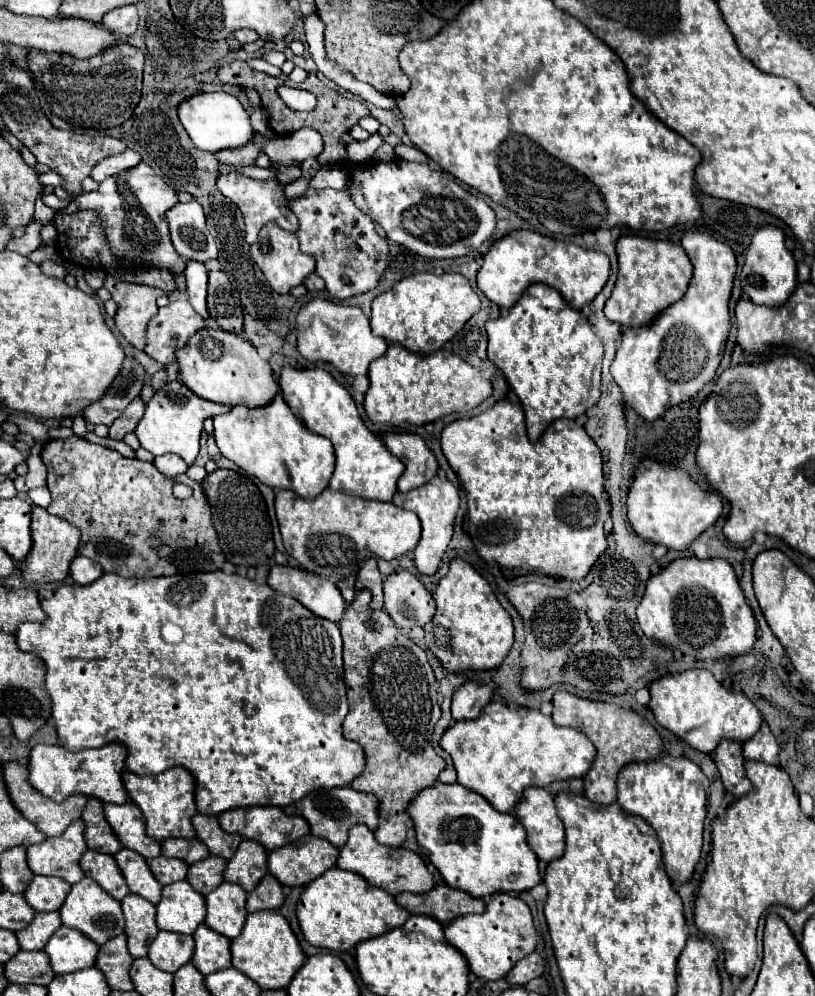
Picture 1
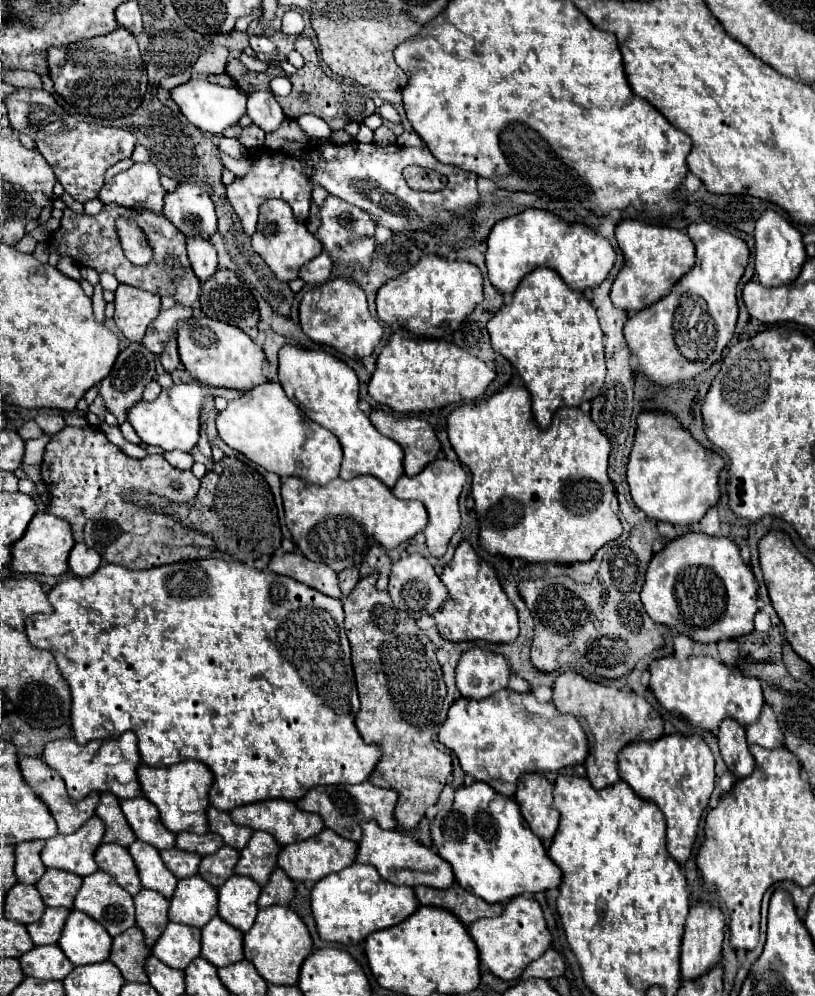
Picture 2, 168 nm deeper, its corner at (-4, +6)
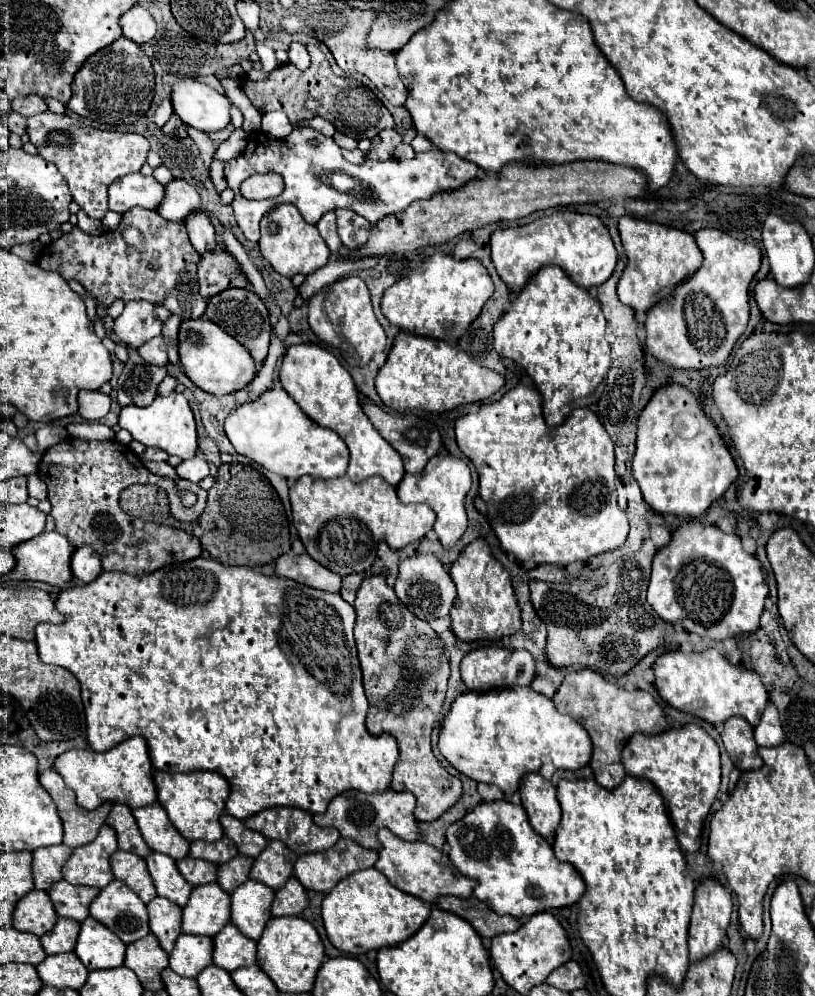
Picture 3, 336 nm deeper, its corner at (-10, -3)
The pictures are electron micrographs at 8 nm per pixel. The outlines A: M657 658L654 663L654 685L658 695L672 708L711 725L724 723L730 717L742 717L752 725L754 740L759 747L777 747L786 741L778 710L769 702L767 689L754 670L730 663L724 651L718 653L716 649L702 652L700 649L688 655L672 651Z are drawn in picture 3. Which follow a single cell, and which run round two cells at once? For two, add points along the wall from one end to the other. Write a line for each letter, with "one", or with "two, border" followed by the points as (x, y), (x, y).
A: two, border (769, 702), (762, 710), (757, 725), (752, 727)

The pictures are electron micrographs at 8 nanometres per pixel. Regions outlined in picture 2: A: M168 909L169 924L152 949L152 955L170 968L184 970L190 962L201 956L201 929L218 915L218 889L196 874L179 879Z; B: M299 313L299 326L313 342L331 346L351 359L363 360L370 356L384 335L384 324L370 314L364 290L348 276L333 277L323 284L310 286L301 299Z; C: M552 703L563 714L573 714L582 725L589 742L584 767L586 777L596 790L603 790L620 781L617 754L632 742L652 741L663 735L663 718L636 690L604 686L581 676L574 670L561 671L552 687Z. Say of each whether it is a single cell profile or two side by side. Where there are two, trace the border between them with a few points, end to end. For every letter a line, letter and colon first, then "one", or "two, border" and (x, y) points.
A: two, border (169, 921), (185, 923), (200, 929)
B: one
C: one

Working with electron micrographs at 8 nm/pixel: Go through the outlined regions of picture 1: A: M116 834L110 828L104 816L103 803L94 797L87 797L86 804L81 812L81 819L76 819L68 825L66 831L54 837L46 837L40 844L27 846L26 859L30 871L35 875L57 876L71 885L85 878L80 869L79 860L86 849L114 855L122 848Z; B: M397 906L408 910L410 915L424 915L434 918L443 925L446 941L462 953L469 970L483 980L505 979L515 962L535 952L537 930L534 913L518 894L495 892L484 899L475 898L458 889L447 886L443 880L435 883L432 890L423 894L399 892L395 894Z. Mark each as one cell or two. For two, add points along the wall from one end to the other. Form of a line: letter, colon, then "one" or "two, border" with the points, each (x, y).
A: two, border (81, 819), (84, 824), (83, 837), (87, 848)
B: two, border (485, 900), (485, 908), (481, 912), (457, 915), (443, 925)

